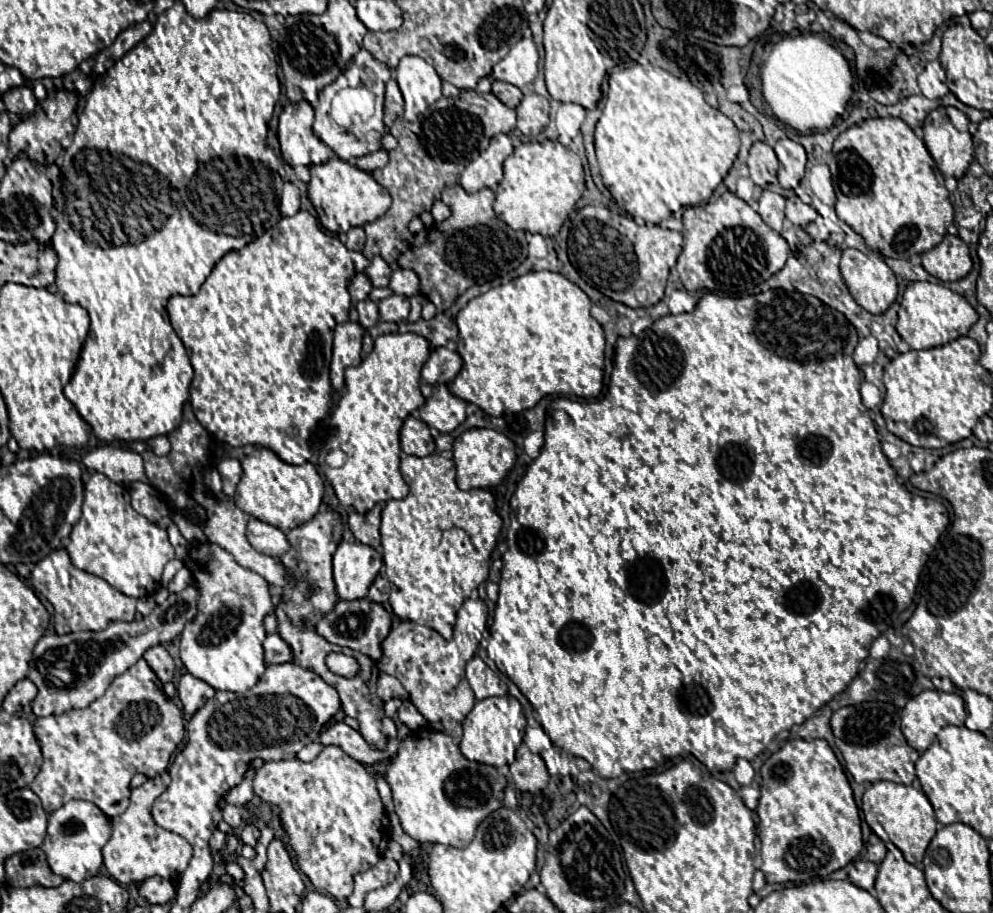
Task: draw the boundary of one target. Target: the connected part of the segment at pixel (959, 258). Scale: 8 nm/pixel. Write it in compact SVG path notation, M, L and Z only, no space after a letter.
M945 235L941 245L921 255L921 265L941 281L959 281L971 271L969 247L957 235Z

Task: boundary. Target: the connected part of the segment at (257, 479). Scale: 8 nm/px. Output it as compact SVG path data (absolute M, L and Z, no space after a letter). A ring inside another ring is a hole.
M257 447L253 455L241 461L241 465L243 465L243 475L237 485L235 505L247 515L287 533L289 529L309 521L319 511L319 495L323 501L325 483L313 463L307 461L305 465L289 465L281 461L271 449ZM319 485L321 485L321 493L319 493Z

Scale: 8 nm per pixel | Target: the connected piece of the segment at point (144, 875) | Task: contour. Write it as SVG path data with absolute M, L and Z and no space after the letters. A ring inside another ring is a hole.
M167 772L147 779L141 787L135 787L131 791L131 803L125 813L111 819L113 835L109 843L103 847L103 865L107 873L117 879L121 885L127 883L141 883L153 875L159 875L169 881L179 881L181 873L187 869L189 859L193 855L193 847L179 837L177 833L165 831L159 825L155 825L151 817L151 805L153 801L165 791L171 778Z

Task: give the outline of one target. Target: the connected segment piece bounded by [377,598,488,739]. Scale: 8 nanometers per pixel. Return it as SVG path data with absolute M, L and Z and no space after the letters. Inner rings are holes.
M468 598L457 612L451 641L445 641L433 629L413 621L401 621L381 643L383 657L377 663L381 673L393 675L407 689L411 703L429 723L441 723L453 739L461 737L461 721L475 705L475 695L465 679L465 663L477 651L487 629L487 607L481 599Z

